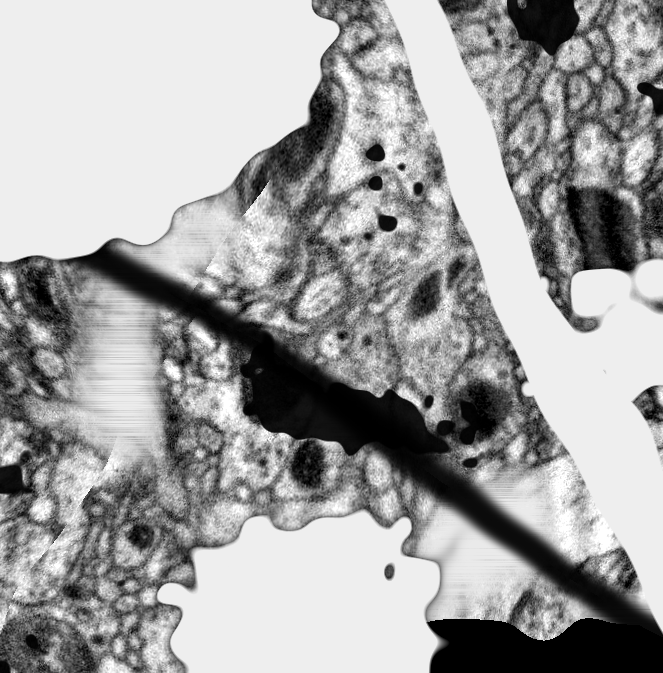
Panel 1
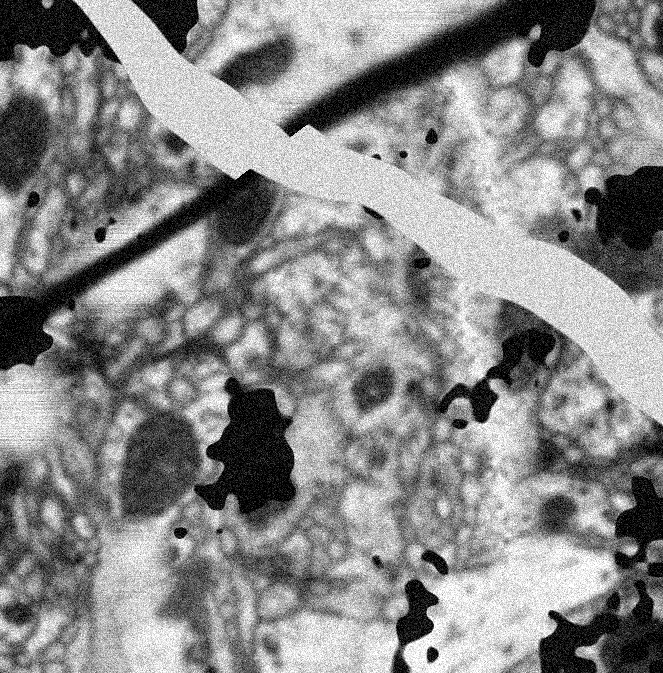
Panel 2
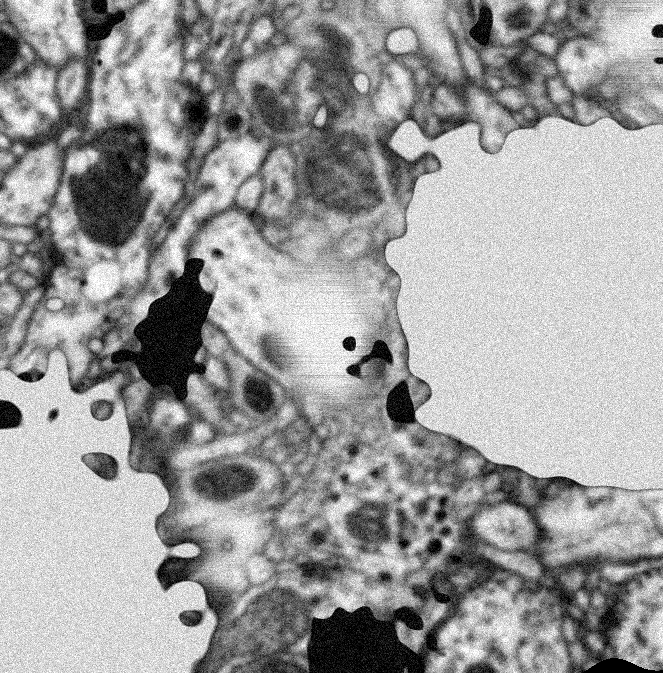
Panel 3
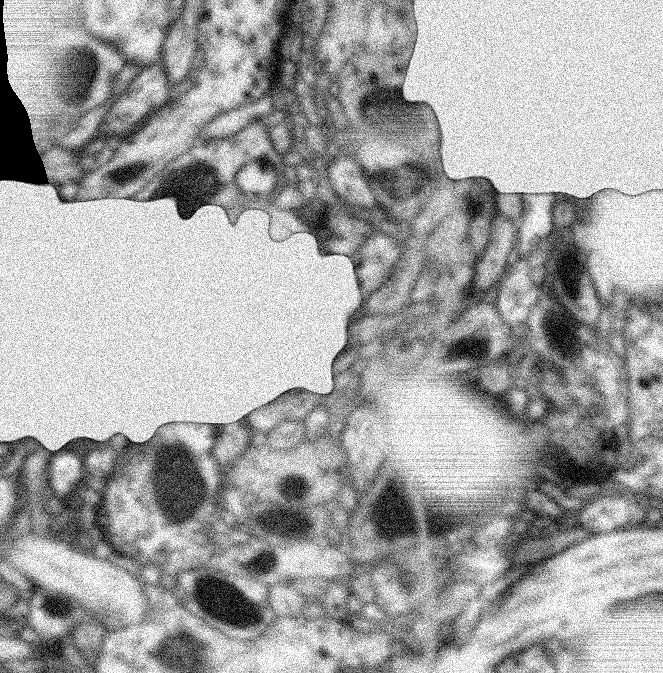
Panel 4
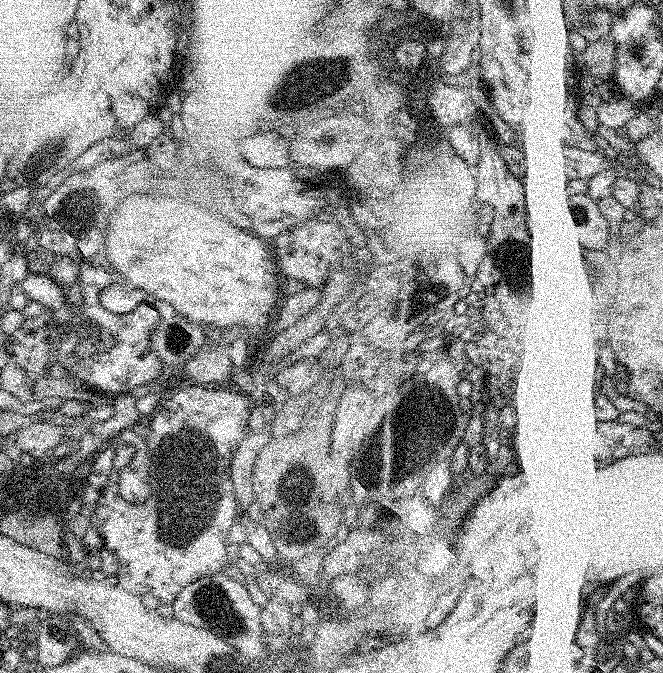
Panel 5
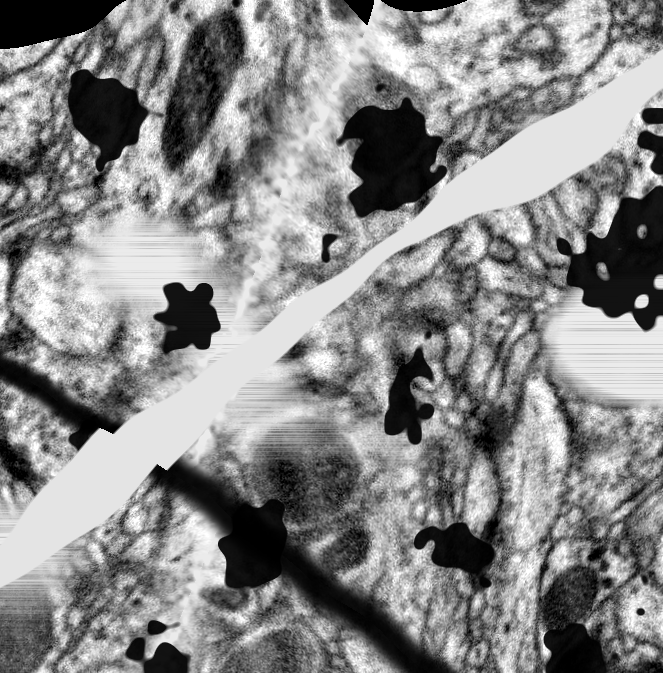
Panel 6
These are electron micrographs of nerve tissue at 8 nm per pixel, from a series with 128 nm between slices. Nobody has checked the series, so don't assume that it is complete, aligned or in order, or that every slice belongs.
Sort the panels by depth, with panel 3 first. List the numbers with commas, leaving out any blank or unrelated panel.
3, 4, 5, 1, 2, 6

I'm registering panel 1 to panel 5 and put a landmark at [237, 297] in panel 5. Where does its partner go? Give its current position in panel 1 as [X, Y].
[280, 276]

